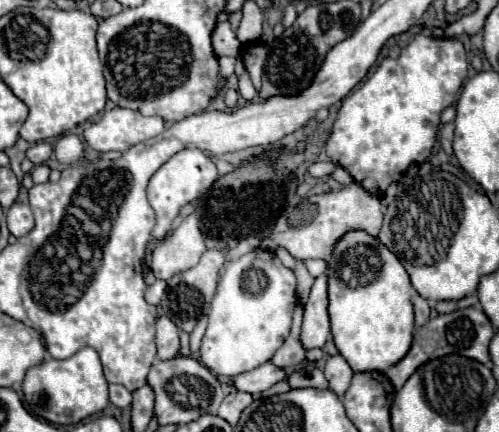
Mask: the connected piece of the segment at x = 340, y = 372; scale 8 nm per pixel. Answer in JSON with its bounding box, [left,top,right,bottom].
[324,355,354,397]

